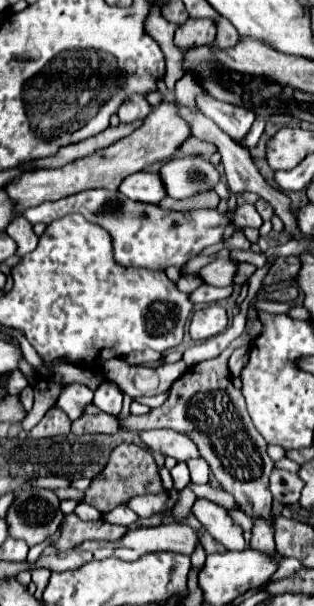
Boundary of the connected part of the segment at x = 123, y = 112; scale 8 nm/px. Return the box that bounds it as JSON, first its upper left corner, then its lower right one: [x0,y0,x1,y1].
[119,95,151,123]

